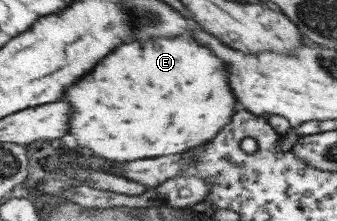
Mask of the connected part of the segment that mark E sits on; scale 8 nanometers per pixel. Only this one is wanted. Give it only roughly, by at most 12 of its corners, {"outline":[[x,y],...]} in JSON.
{"outline":[[193,38],[117,48],[69,88],[111,160],[181,154],[237,116]]}

